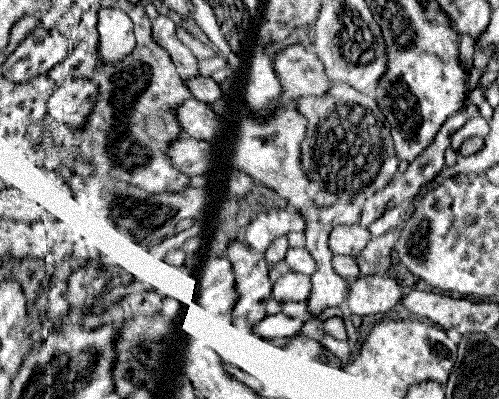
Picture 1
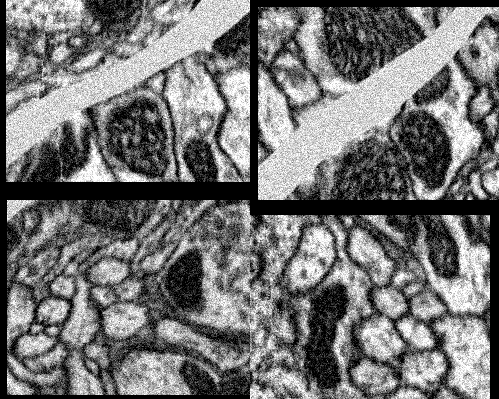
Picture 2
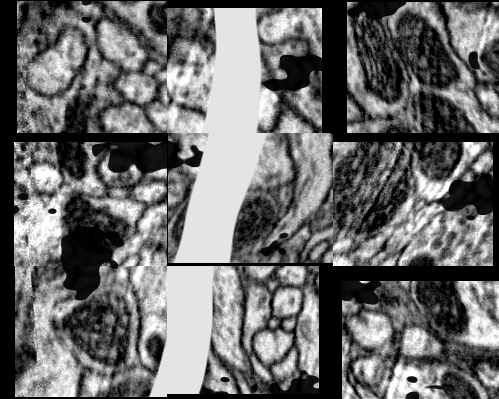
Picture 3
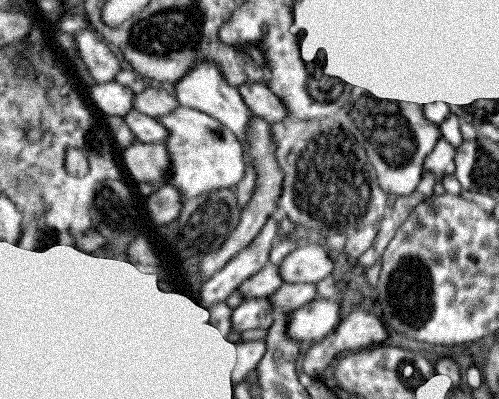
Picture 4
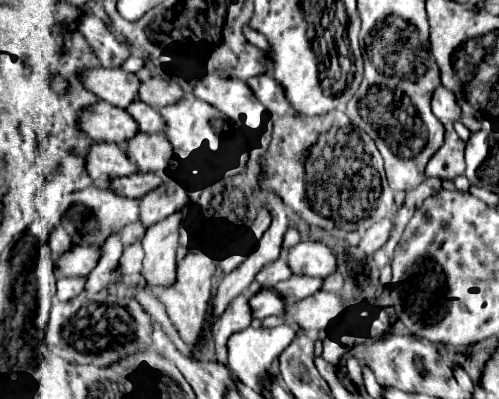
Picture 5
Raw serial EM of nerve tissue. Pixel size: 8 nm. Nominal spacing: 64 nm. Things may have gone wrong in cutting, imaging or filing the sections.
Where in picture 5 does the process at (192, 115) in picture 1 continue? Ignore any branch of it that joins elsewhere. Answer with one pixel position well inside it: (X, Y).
(101, 123)

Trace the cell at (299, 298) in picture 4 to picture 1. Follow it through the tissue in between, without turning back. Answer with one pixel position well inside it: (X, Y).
(346, 266)

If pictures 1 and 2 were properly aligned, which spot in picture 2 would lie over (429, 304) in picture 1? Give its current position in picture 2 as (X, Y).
(195, 336)

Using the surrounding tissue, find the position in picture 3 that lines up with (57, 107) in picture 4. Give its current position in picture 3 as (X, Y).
(26, 112)

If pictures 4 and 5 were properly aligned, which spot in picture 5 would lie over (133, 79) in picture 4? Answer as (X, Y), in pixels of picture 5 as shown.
(153, 69)

